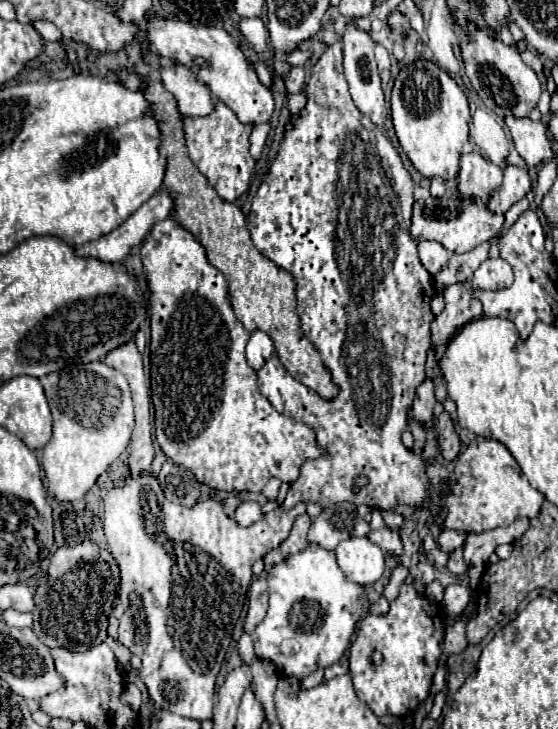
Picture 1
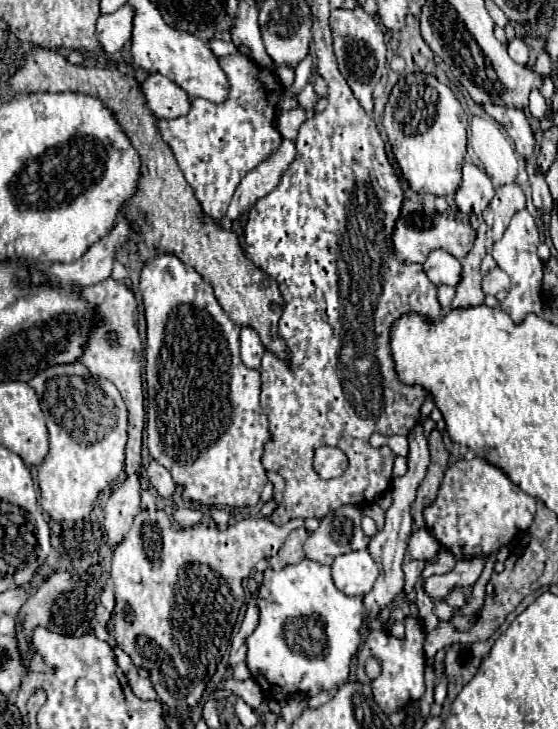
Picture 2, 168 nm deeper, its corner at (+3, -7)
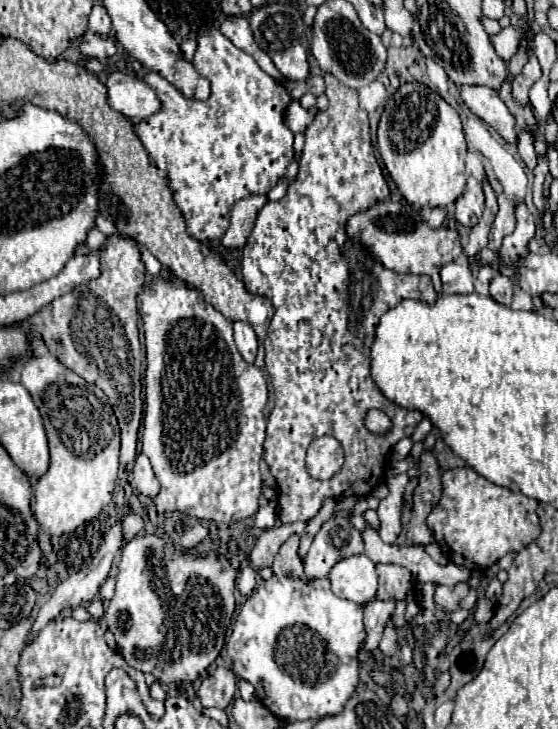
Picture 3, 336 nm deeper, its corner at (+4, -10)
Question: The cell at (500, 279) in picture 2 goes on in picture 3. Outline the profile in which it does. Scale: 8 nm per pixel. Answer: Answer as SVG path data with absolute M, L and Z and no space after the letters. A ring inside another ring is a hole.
M494 276L494 280L490 282L490 296L504 304L504 306L510 306L512 304L512 296L514 296L514 282L508 278L508 276Z

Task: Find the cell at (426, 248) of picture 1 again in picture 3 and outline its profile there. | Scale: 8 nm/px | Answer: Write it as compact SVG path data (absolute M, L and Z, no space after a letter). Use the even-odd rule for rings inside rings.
M454 260L444 270L440 270L444 294L470 294L474 292L474 278L470 264L464 260Z

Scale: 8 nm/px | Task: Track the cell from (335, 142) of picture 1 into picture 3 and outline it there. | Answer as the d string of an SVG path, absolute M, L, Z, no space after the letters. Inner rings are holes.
M324 74L324 80L326 80L326 96L330 100L330 106L326 112L318 112L314 116L314 122L308 126L306 130L306 144L304 144L304 150L302 150L302 156L300 156L300 172L298 172L298 178L288 186L288 192L282 200L278 202L268 202L258 218L256 218L256 224L254 224L254 230L246 242L246 246L242 248L242 280L244 280L244 286L250 294L254 296L266 296L270 298L270 302L274 304L274 316L270 320L270 326L268 326L268 334L266 334L266 340L264 340L264 348L266 348L266 370L272 378L272 386L274 386L274 398L276 398L276 406L268 418L268 434L266 434L266 442L264 442L264 458L276 478L276 486L278 486L278 504L280 504L280 522L282 524L288 524L288 522L298 522L298 520L312 520L320 506L324 504L326 498L334 498L334 500L340 500L342 496L368 496L372 494L372 490L378 486L378 482L384 478L384 468L386 468L386 460L388 460L388 452L390 448L402 440L402 438L408 438L412 436L416 424L424 418L420 412L410 412L410 410L404 410L400 406L396 406L394 402L390 402L388 398L382 396L382 392L376 388L372 376L370 376L370 346L372 346L372 338L374 338L374 328L376 328L376 322L380 320L380 316L384 312L388 312L392 306L400 304L404 298L418 298L422 302L436 302L436 290L432 286L432 280L428 276L416 276L416 274L396 274L392 270L386 270L384 266L380 266L374 258L370 258L366 254L366 250L362 246L356 246L354 242L348 242L348 236L344 234L344 222L360 212L360 210L366 210L368 206L372 206L372 202L376 200L384 200L390 196L390 190L388 190L388 184L384 180L384 174L382 174L382 168L374 156L374 148L372 148L372 142L370 142L370 134L368 134L368 114L366 110L360 108L358 104L358 92L344 86L338 78L334 78L332 74ZM370 408L378 408L378 410L384 410L390 420L392 420L392 430L384 436L378 436L378 434L372 434L364 428L364 416ZM318 436L334 436L342 448L344 448L344 464L340 468L338 474L334 474L330 480L316 480L308 474L306 466L304 466L304 452L308 448L308 444L312 442L312 438L318 438Z

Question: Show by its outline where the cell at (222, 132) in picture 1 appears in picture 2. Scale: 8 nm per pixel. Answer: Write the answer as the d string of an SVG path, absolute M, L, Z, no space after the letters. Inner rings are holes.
M241 53L221 57L221 67L231 83L229 99L225 103L215 105L205 99L193 99L189 115L159 121L161 135L171 147L203 211L217 221L227 213L239 181L275 153L283 139L275 129L275 109L283 87L273 71L259 67L253 59Z

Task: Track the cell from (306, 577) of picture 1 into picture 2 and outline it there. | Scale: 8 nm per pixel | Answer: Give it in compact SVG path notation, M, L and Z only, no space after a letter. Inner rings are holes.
M303 559L301 563L287 565L281 571L267 569L263 583L259 585L257 605L259 625L247 639L247 667L253 679L261 685L265 697L283 701L287 699L287 695L293 695L297 691L311 697L319 691L333 691L347 679L351 657L361 645L365 607L363 597L349 597L335 587L329 565Z

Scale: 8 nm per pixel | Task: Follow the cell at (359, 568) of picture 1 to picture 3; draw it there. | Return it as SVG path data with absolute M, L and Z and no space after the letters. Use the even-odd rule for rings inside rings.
M364 554L340 560L330 570L328 578L332 582L332 592L338 598L346 598L358 604L368 604L376 598L378 574L374 570L374 562Z

